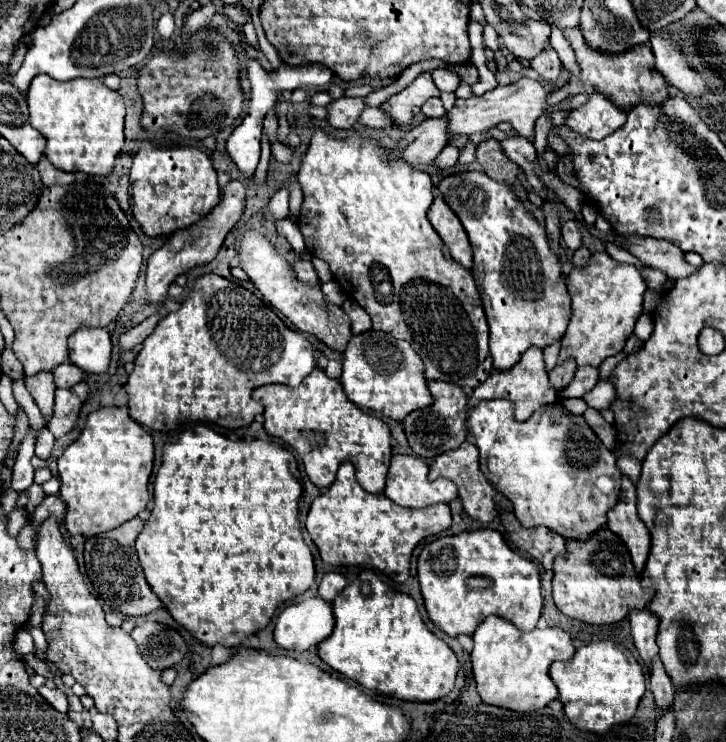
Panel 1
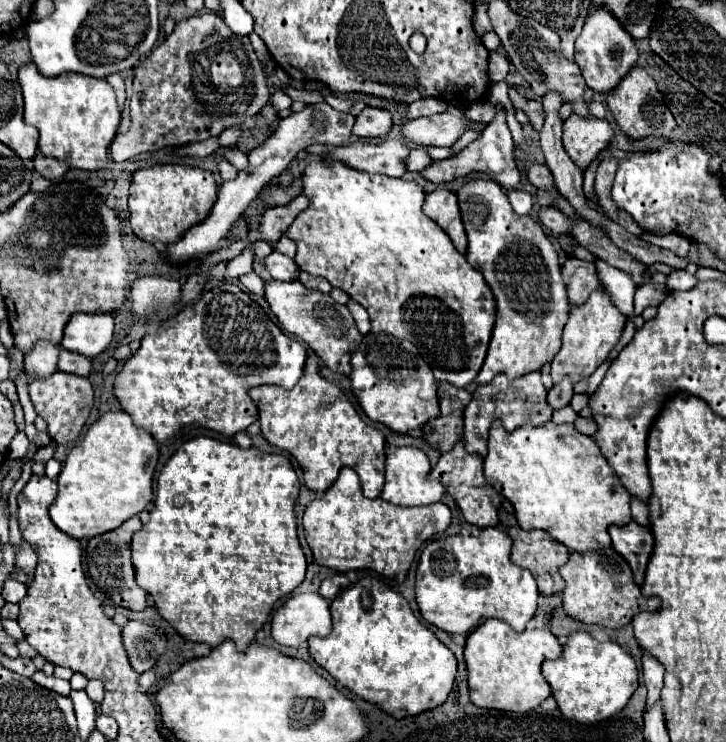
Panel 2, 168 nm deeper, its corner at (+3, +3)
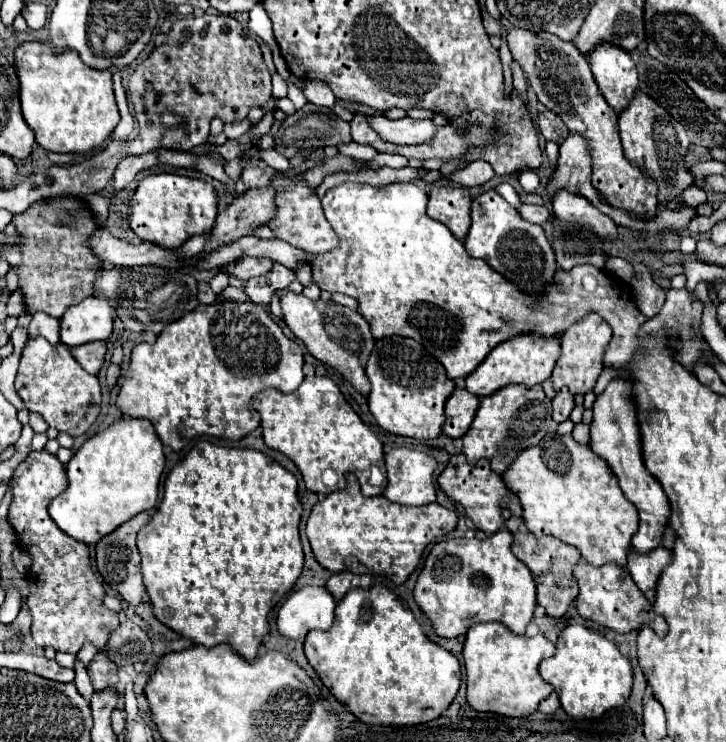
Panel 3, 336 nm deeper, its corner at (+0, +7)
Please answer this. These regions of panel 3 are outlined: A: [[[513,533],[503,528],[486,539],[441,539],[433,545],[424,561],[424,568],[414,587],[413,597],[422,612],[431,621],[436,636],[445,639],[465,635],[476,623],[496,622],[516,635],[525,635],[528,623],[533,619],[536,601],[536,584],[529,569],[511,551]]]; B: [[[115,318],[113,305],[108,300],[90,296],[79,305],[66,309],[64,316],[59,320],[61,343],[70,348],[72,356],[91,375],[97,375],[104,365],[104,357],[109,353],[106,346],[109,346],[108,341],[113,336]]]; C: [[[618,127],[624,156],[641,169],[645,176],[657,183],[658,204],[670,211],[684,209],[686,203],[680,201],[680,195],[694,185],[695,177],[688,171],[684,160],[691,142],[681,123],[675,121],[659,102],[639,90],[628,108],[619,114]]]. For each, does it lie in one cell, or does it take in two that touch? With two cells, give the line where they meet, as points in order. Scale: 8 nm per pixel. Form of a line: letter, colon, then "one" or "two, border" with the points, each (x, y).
A: one
B: two, border (107, 342), (104, 340), (92, 340), (70, 348)
C: one

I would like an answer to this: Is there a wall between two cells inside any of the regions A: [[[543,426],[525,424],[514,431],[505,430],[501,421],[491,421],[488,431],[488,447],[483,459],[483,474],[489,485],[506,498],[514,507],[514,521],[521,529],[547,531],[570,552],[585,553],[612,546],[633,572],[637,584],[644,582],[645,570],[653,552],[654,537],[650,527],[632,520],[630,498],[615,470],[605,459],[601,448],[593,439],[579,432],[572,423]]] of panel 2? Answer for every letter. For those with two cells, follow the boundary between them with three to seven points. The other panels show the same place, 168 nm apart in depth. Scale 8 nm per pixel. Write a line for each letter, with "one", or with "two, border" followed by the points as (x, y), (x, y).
A: two, border (632, 520), (622, 524), (612, 524), (607, 529), (612, 545)

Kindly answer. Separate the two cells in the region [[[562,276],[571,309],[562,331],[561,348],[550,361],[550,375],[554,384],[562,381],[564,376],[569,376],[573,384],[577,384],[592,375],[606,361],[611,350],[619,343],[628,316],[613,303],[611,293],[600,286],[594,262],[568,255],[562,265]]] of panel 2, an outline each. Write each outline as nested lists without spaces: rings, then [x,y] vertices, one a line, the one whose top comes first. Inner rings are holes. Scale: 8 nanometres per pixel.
[[[568,255],[562,265],[562,276],[571,306],[583,304],[591,292],[600,288],[598,271],[592,261],[582,261]]]
[[[602,286],[591,292],[583,304],[571,306],[567,324],[562,331],[561,348],[550,361],[553,383],[558,384],[564,376],[569,376],[573,384],[577,384],[592,375],[619,343],[627,319],[628,316],[613,303],[611,293]]]

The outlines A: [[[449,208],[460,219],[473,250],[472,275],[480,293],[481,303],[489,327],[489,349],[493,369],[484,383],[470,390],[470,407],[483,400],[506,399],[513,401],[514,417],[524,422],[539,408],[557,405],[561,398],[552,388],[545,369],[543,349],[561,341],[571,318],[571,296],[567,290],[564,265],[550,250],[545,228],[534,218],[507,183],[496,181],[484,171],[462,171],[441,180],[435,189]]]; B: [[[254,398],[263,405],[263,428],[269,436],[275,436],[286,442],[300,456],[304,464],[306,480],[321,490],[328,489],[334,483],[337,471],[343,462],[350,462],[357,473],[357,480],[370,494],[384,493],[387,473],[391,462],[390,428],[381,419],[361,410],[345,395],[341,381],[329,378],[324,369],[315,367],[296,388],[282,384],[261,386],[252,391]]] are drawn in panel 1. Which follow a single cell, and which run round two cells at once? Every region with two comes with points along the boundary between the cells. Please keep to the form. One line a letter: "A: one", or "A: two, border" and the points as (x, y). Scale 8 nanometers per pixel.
A: two, border (542, 349), (532, 346), (509, 368), (502, 370), (493, 369)
B: one

